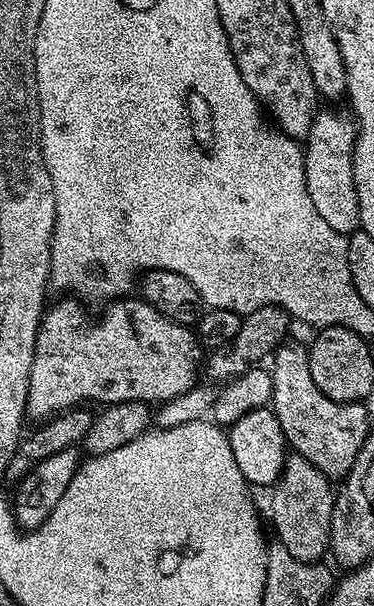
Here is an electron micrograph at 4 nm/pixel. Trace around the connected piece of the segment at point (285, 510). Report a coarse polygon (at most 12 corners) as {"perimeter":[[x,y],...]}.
{"perimeter":[[292,453],[271,494],[277,542],[318,563],[331,545],[333,486]]}

